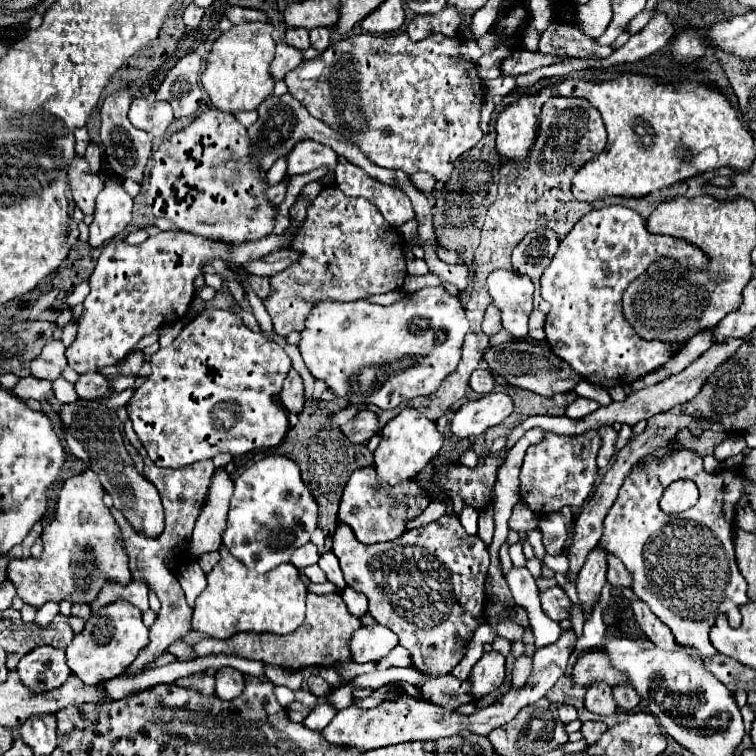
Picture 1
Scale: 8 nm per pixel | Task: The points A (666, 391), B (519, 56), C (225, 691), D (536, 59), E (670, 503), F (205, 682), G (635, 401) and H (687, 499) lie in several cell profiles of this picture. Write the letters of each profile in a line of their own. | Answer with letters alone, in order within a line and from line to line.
A G
B D
C
E H
F

